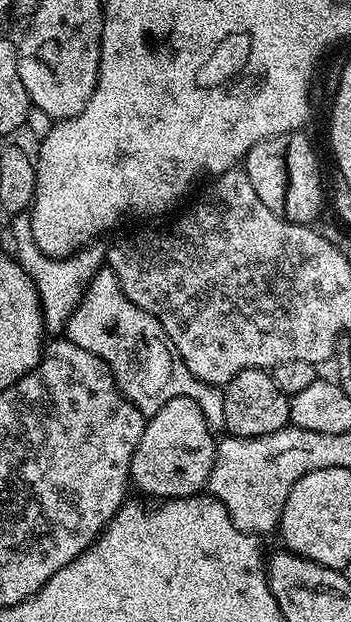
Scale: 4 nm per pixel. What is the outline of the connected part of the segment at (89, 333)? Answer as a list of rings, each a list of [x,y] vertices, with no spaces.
[[[127,300],[127,312],[91,312],[91,310],[73,310],[65,329],[66,339],[73,341],[81,350],[89,350],[89,354],[97,354],[109,366],[119,393],[137,410],[149,418],[169,398],[188,396],[197,401],[207,416],[207,422],[212,429],[223,428],[223,414],[220,401],[208,385],[196,380],[183,367],[182,360],[173,359],[167,335],[161,322],[155,316],[150,316],[133,302]]]

